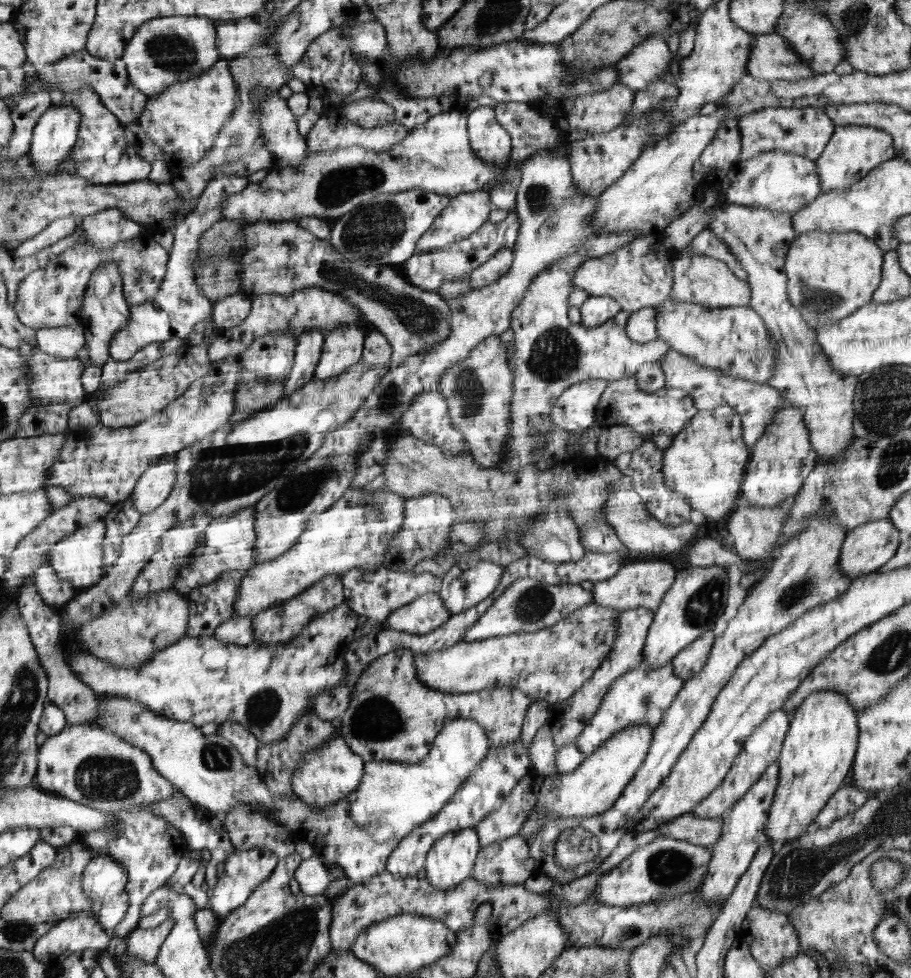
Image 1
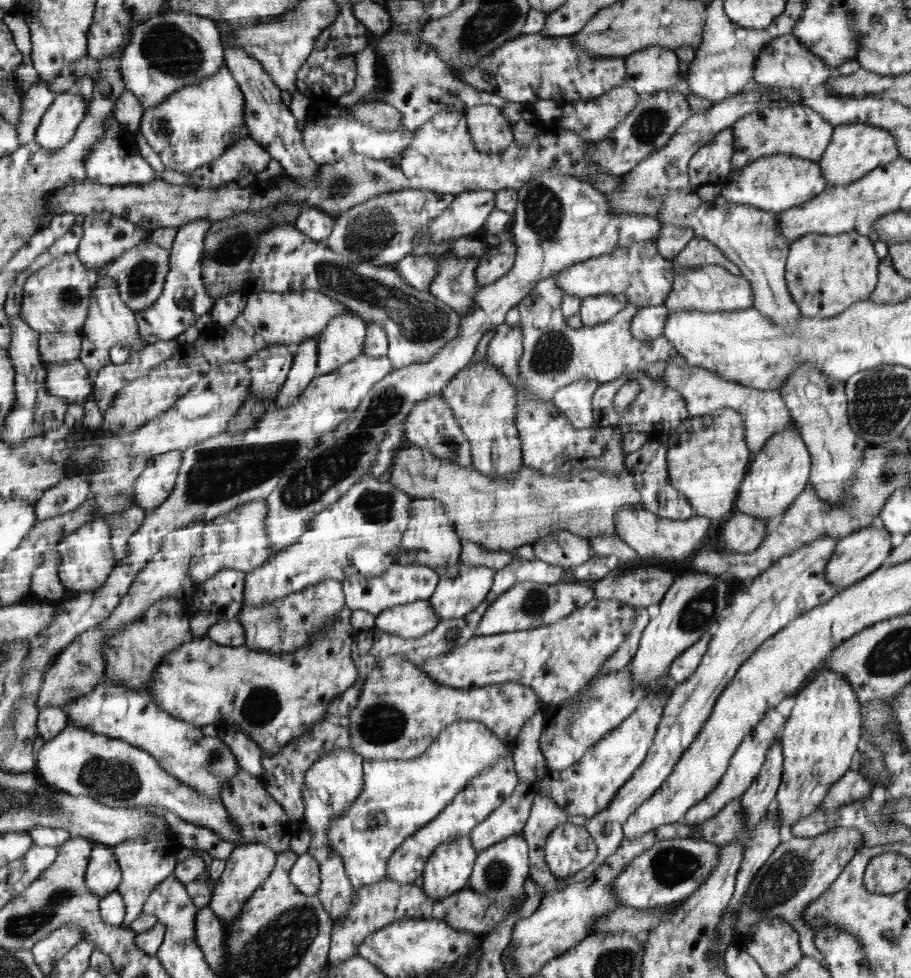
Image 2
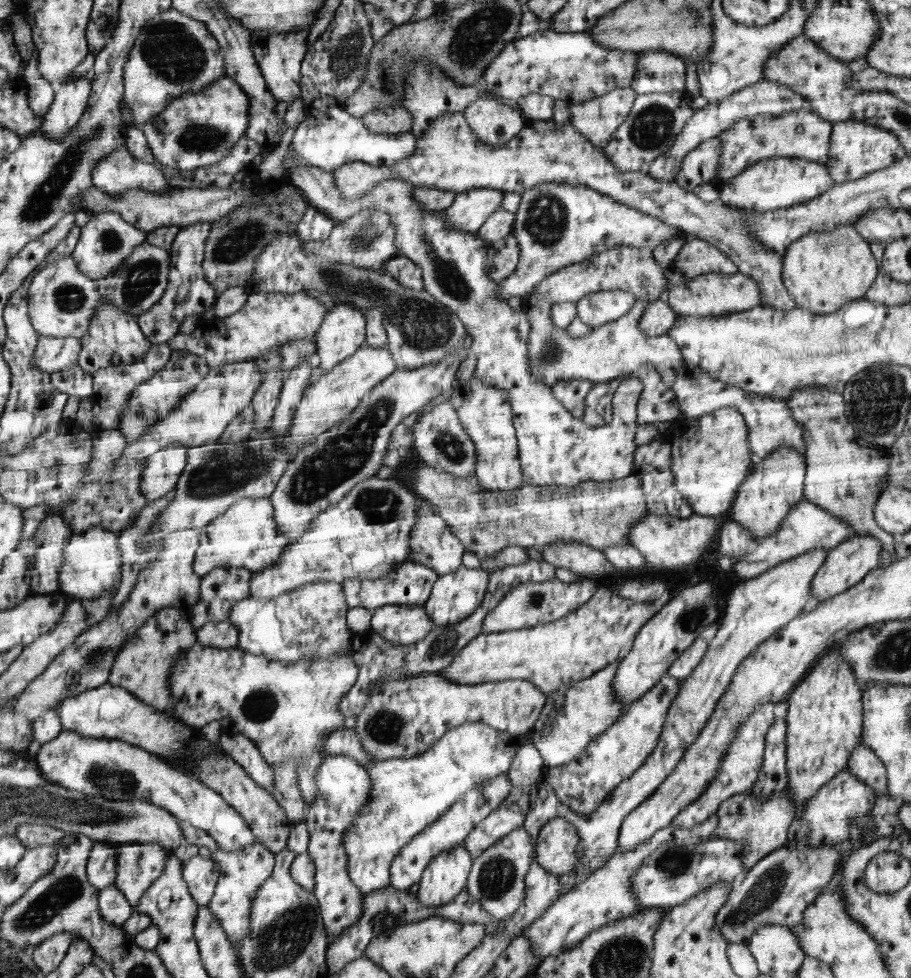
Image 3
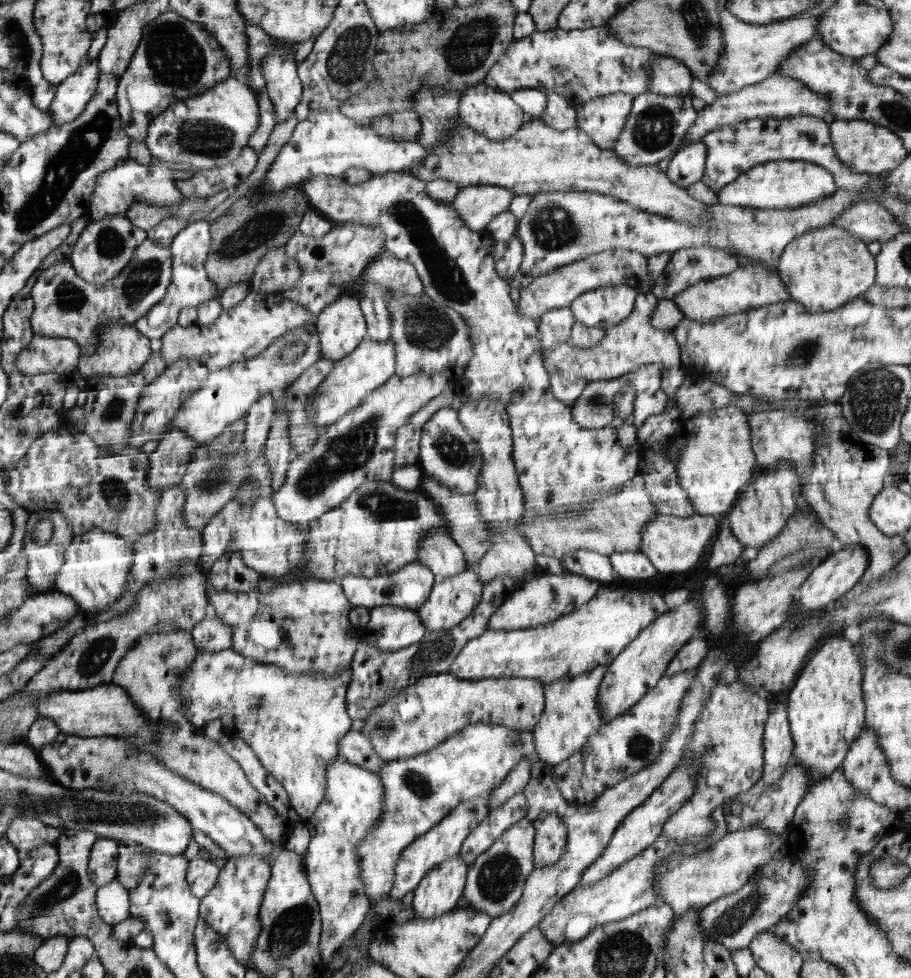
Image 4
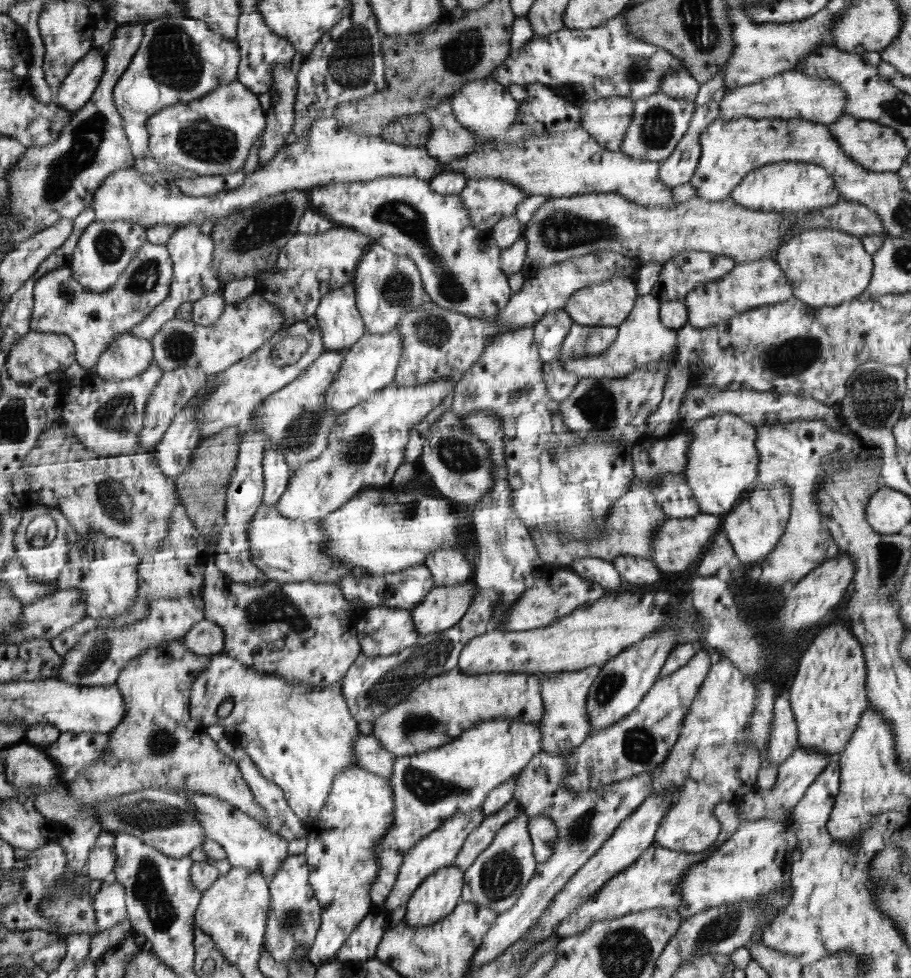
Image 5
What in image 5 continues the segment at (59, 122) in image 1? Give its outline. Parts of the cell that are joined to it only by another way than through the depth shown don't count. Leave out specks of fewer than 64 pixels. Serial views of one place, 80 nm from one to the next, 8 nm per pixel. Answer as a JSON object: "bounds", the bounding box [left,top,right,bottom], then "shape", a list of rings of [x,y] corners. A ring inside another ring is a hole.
{"bounds":[54,46,106,116],"shape":[[[106,46],[91,49],[88,56],[74,66],[69,77],[62,81],[61,89],[54,93],[54,104],[72,116],[84,107],[98,87],[104,73]]]}

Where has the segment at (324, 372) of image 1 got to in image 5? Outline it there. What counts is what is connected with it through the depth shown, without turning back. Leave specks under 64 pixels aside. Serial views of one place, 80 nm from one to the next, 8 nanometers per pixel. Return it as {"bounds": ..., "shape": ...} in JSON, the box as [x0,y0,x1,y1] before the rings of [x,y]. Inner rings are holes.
{"bounds":[315,281,364,351],"shape":[[[353,281],[328,292],[320,299],[319,305],[315,318],[320,323],[326,349],[348,351],[364,336],[364,322],[356,309]]]}

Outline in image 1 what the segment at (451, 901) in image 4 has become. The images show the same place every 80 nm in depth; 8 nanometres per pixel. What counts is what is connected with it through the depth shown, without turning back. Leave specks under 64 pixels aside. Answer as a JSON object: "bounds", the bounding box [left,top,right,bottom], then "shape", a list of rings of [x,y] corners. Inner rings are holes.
{"bounds":[425,827,480,890],"shape":[[[476,827],[445,834],[429,850],[425,879],[438,890],[453,889],[472,876],[480,850]]]}

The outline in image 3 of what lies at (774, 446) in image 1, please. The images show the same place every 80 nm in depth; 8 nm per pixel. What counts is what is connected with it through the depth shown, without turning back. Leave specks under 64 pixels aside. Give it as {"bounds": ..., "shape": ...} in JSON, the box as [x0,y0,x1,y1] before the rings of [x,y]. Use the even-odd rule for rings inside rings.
{"bounds":[732,446,806,540],"shape":[[[781,446],[765,459],[756,459],[732,504],[732,521],[746,526],[756,540],[774,533],[790,508],[803,498],[806,469],[805,455],[789,446]]]}

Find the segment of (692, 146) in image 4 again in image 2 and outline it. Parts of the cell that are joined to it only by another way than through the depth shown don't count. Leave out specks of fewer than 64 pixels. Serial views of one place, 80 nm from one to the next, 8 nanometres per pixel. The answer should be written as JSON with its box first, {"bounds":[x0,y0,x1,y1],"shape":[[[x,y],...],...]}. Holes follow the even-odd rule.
{"bounds":[688,129,734,187],"shape":[[[722,129],[706,146],[701,146],[688,162],[689,185],[697,187],[719,184],[732,172],[732,153],[734,152],[733,129]]]}

